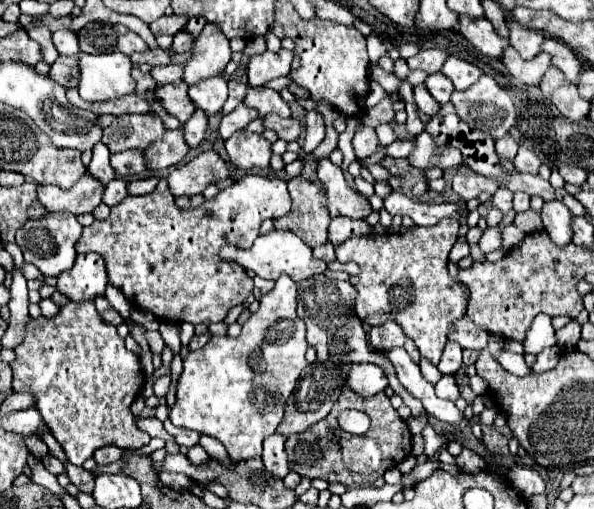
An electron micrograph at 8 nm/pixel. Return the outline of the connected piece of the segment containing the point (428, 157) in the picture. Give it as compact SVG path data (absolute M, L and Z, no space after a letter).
M423 131L415 137L415 149L407 157L407 161L419 169L431 169L431 167L449 169L461 163L461 153L453 147L439 149L437 143L433 143L433 137L427 131Z

